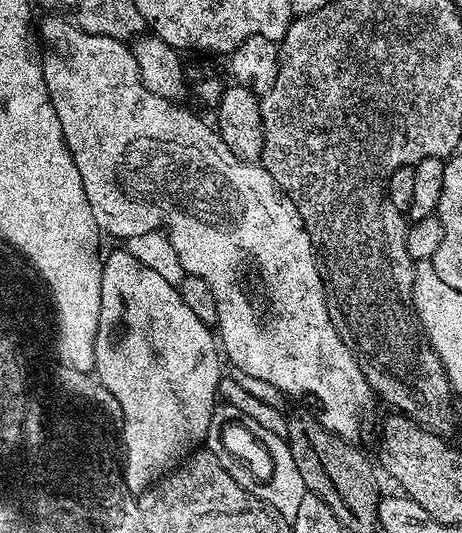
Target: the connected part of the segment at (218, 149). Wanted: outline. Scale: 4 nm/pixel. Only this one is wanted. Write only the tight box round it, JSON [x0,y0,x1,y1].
[40,18,372,442]

